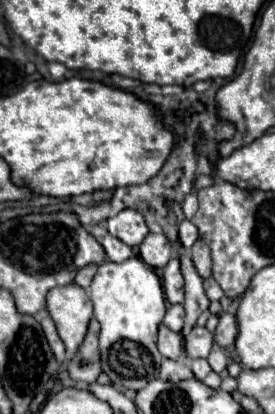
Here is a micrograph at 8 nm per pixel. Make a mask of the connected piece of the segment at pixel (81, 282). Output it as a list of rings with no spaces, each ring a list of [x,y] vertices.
[[[86,266],[86,268],[82,268],[78,274],[76,274],[76,284],[80,286],[80,288],[90,288],[90,284],[92,284],[92,280],[94,280],[94,274],[96,274],[96,266]]]

